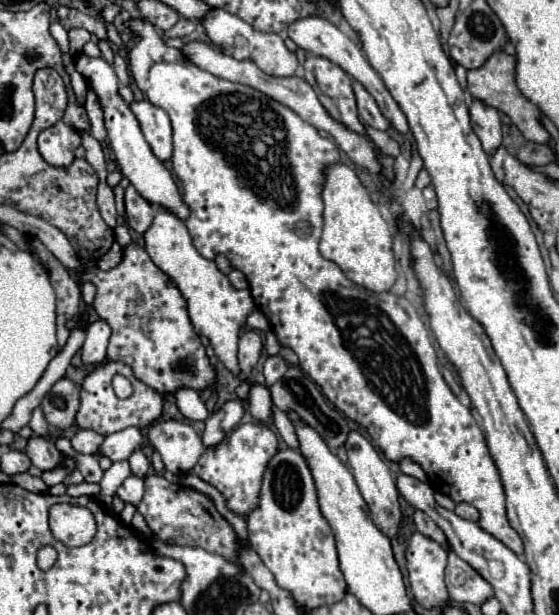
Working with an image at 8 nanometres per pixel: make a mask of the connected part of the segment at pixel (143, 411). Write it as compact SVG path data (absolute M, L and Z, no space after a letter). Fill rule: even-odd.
M106 362L102 366L98 366L94 372L90 372L84 382L82 382L82 388L80 388L80 410L76 414L76 424L84 430L94 430L98 434L114 434L114 432L120 432L124 428L130 428L130 426L136 426L136 428L146 428L150 426L152 422L156 422L158 418L162 416L162 396L148 388L146 384L142 384L140 380L134 378L130 366L122 364L122 362ZM116 374L122 374L124 378L130 380L134 392L130 398L126 400L120 400L114 390L112 390L112 378Z

